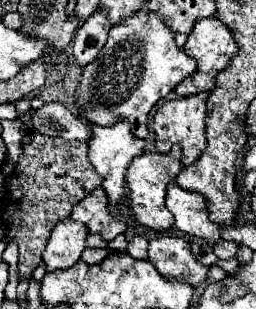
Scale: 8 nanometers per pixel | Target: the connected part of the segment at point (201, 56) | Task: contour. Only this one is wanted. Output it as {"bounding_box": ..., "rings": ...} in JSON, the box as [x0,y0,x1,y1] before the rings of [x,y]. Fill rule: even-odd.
{"bounding_box":[175,18,237,96],"rings":[[[205,18],[205,20],[199,20],[193,28],[193,32],[189,34],[187,38],[187,44],[183,46],[185,54],[193,56],[197,60],[197,72],[191,76],[191,78],[185,78],[177,88],[175,88],[175,94],[177,96],[193,96],[197,92],[211,92],[215,88],[215,78],[219,72],[223,72],[233,56],[237,54],[237,44],[229,32],[229,28],[217,20],[217,18]]]}

